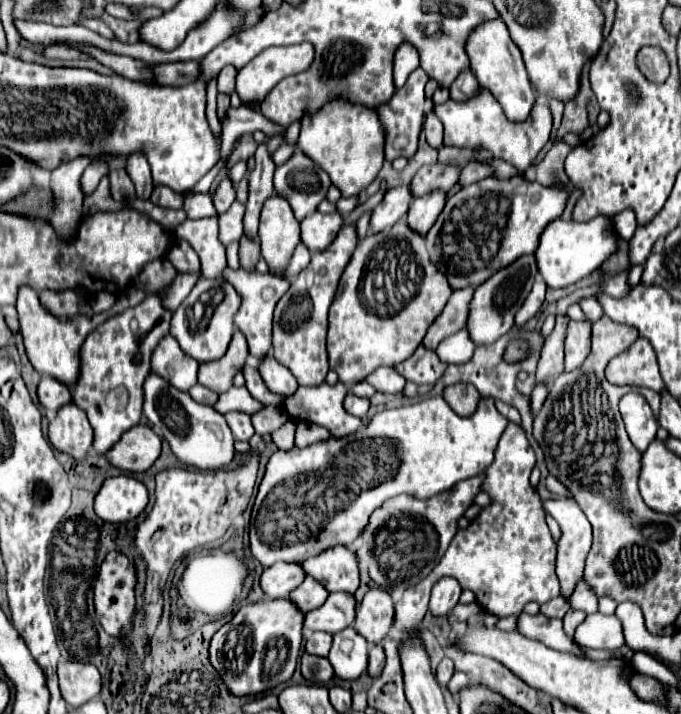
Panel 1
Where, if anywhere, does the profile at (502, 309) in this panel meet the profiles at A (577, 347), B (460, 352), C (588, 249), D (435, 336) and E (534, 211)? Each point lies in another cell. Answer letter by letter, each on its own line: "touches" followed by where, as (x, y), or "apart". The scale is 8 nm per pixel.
A: apart
B: touches (470, 336)
C: touches (536, 264)
D: touches (469, 307)
E: touches (505, 266)

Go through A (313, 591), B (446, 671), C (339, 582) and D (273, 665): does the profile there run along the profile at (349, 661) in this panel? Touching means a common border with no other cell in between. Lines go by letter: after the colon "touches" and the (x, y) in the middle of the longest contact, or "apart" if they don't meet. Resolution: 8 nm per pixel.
A: apart
B: apart
C: apart
D: apart

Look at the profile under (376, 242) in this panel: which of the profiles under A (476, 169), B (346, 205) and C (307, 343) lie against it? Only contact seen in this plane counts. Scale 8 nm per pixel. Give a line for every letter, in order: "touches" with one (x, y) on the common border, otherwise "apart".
A: apart
B: apart
C: touches (332, 303)

